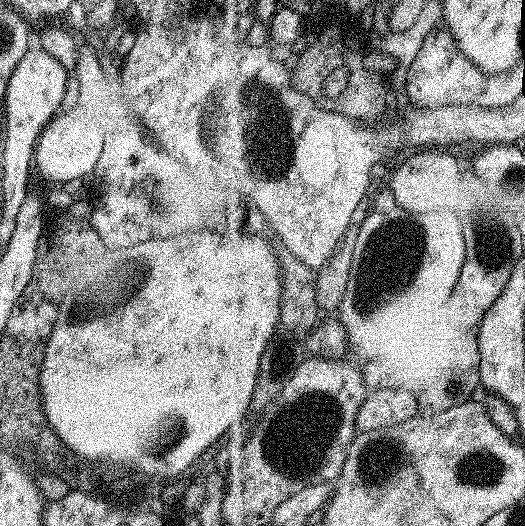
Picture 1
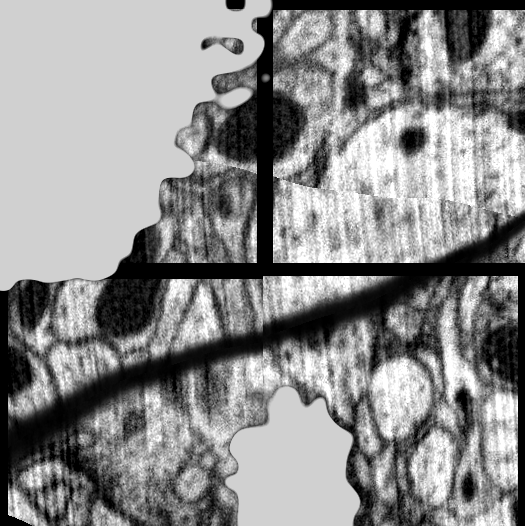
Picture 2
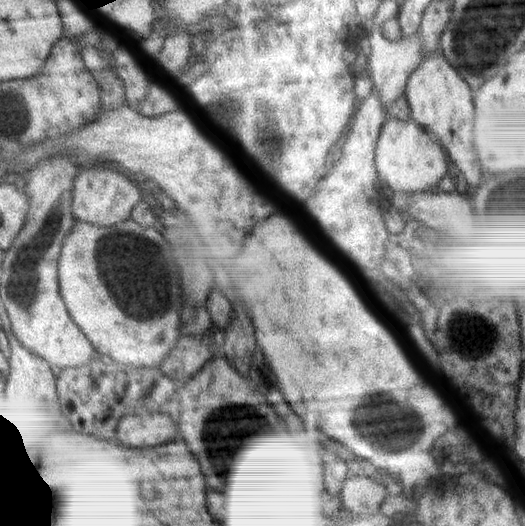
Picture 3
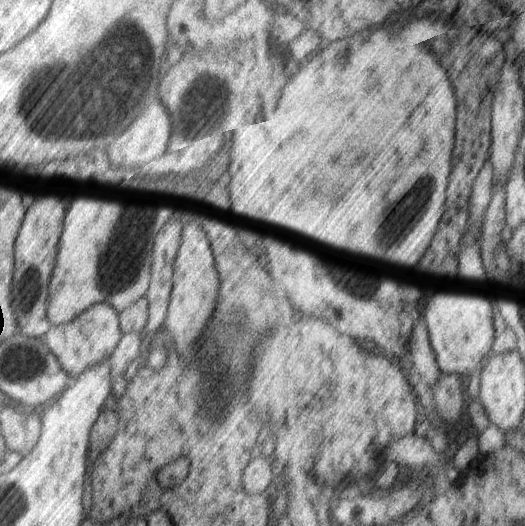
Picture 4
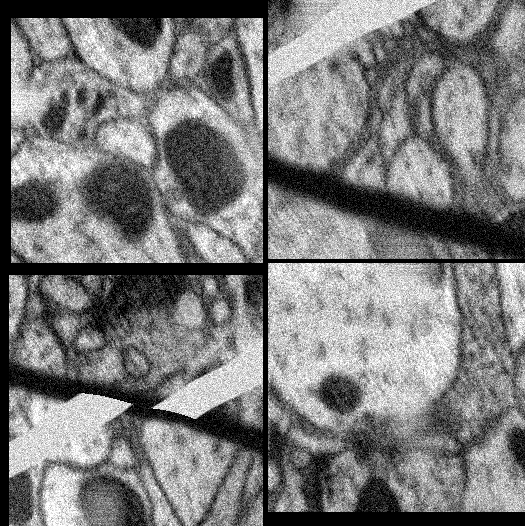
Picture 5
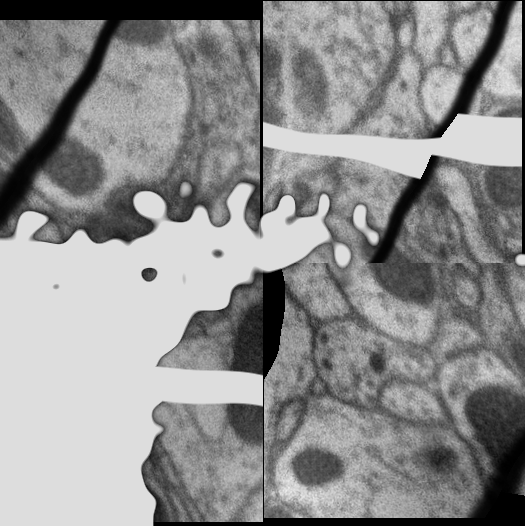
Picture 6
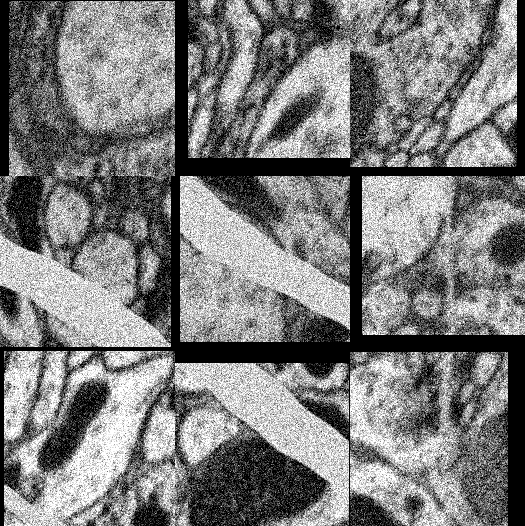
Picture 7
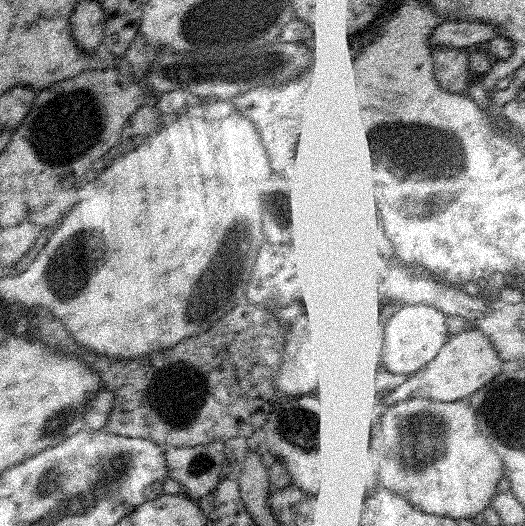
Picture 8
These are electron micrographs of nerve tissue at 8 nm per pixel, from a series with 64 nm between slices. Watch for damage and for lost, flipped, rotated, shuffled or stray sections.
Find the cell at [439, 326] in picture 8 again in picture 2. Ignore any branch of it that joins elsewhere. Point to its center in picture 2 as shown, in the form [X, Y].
[404, 393]

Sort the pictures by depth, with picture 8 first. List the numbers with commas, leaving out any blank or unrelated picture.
8, 3, 6, 1, 5, 2, 4, 7

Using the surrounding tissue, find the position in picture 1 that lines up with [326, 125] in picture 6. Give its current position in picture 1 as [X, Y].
[195, 157]

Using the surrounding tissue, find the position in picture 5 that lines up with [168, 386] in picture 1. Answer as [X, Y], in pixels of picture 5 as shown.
[335, 342]

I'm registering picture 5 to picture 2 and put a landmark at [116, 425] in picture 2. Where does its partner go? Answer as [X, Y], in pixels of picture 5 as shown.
[120, 357]

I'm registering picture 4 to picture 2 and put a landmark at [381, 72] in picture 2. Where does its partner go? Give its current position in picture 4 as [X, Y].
[299, 22]

